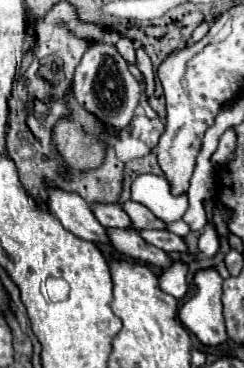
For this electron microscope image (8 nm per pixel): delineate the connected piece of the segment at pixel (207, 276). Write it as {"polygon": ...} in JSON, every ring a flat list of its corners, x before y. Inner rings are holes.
{"polygon":[[214,266,198,270,194,276,198,292,180,308,182,324,206,346,218,346,228,340,222,316,222,276]]}

